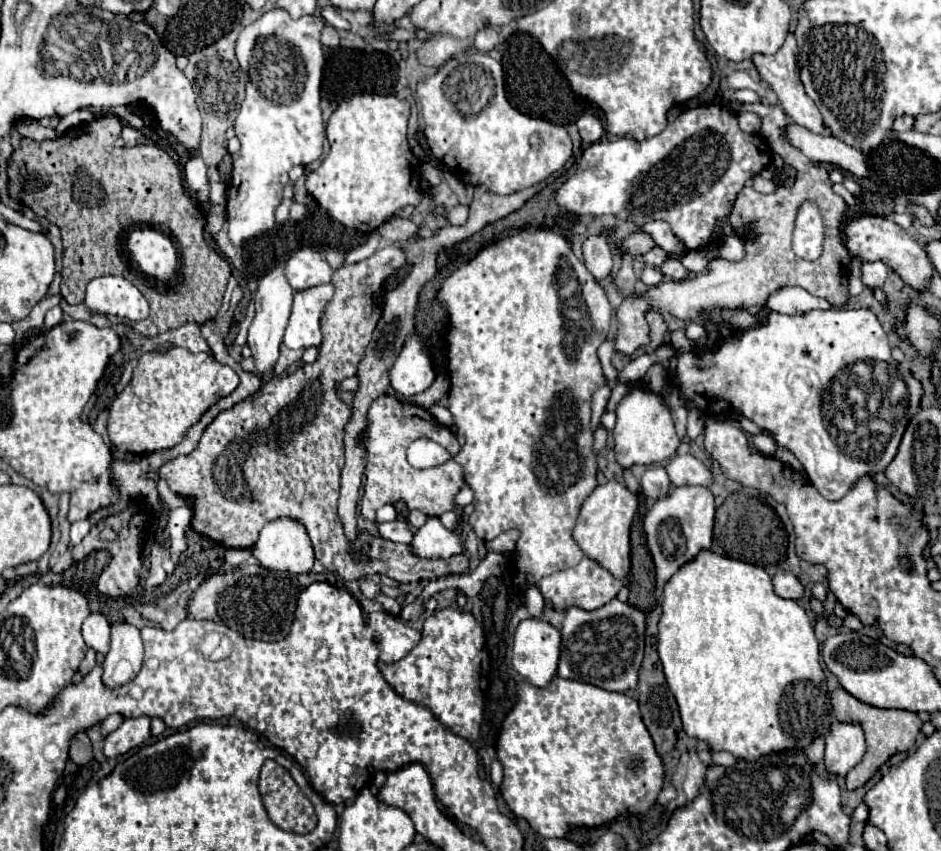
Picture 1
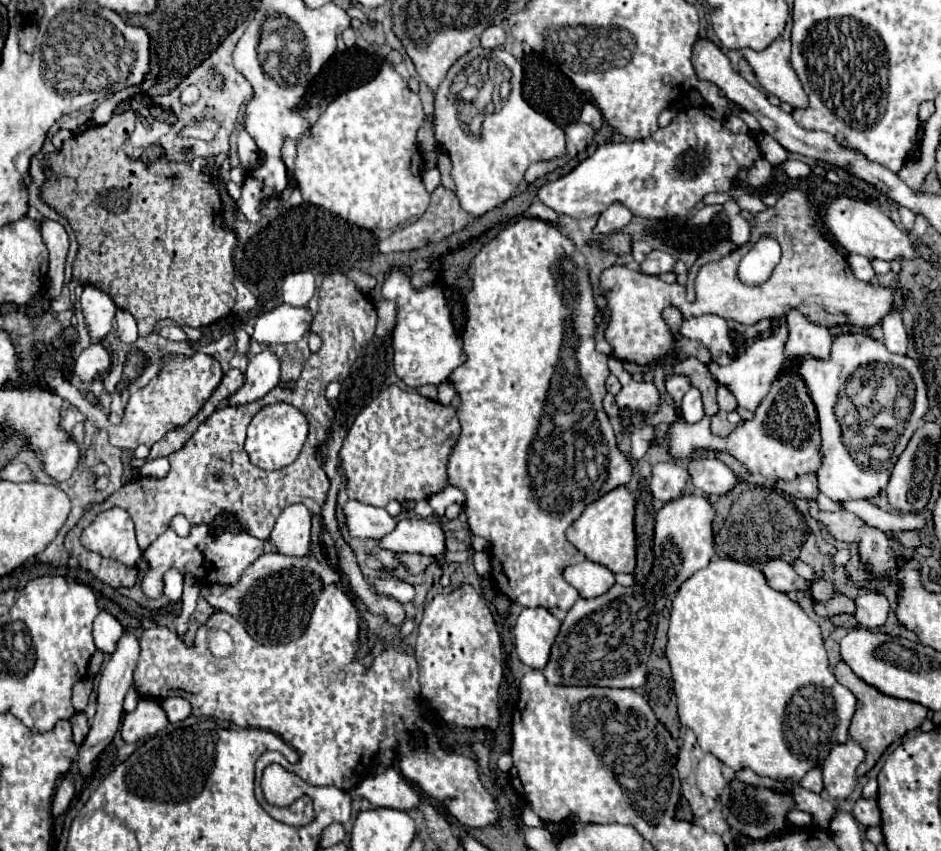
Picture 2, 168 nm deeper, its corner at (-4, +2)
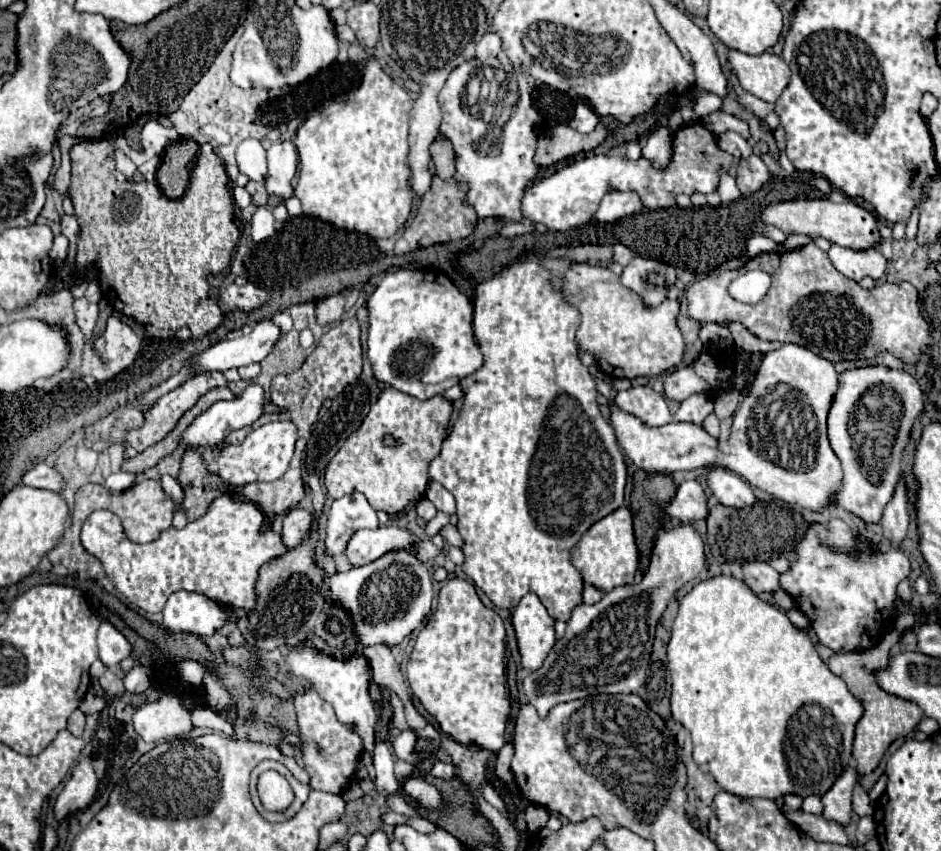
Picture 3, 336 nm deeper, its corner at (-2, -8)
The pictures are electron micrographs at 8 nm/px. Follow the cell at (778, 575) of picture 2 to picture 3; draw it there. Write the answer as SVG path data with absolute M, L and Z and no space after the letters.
M758 560L744 562L742 564L742 572L744 572L744 582L756 594L774 592L774 590L780 588L780 584L778 584L780 574L766 562L758 562Z

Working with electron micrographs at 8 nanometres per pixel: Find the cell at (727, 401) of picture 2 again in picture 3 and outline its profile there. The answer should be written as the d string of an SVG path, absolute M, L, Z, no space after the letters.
M676 366L674 370L666 372L664 378L664 394L672 400L682 402L690 394L710 393L713 391L696 372L692 366Z

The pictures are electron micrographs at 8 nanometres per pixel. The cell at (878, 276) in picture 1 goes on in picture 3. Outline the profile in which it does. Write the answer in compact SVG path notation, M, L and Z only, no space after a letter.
M832 244L828 254L830 254L830 260L836 266L836 270L840 270L844 276L848 276L856 282L860 282L864 276L880 280L886 274L888 262L876 248L850 250L850 248Z

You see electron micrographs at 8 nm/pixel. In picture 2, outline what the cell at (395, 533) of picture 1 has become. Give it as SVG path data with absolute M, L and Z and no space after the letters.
M348 500L344 512L348 520L348 530L356 538L380 540L380 536L386 536L398 524L398 520L392 518L384 508L374 508L358 500Z

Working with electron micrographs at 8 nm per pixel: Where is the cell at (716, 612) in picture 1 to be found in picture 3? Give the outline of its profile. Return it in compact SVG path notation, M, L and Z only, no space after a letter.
M724 574L714 576L704 582L698 582L686 596L680 598L678 616L674 620L672 638L668 642L668 670L672 678L672 694L670 694L672 718L682 722L684 728L690 730L692 744L694 744L694 762L700 766L702 772L712 774L716 784L724 792L746 796L746 798L760 796L760 798L770 798L770 800L778 800L786 794L796 794L802 798L812 796L812 794L822 796L836 782L838 774L842 774L842 770L846 770L846 766L850 764L854 728L864 714L862 704L850 694L846 682L838 678L834 672L830 672L830 668L820 660L814 648L814 642L810 640L810 634L806 630L796 630L780 608L760 600L742 580L736 580L734 576L724 576Z

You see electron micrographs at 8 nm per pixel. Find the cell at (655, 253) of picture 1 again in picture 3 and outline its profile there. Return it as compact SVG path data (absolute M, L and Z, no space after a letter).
M614 244L612 248L614 248L614 256L612 256L612 260L618 262L618 264L622 264L622 266L626 266L626 264L634 258L634 252L632 252L630 248L626 248L624 244Z

